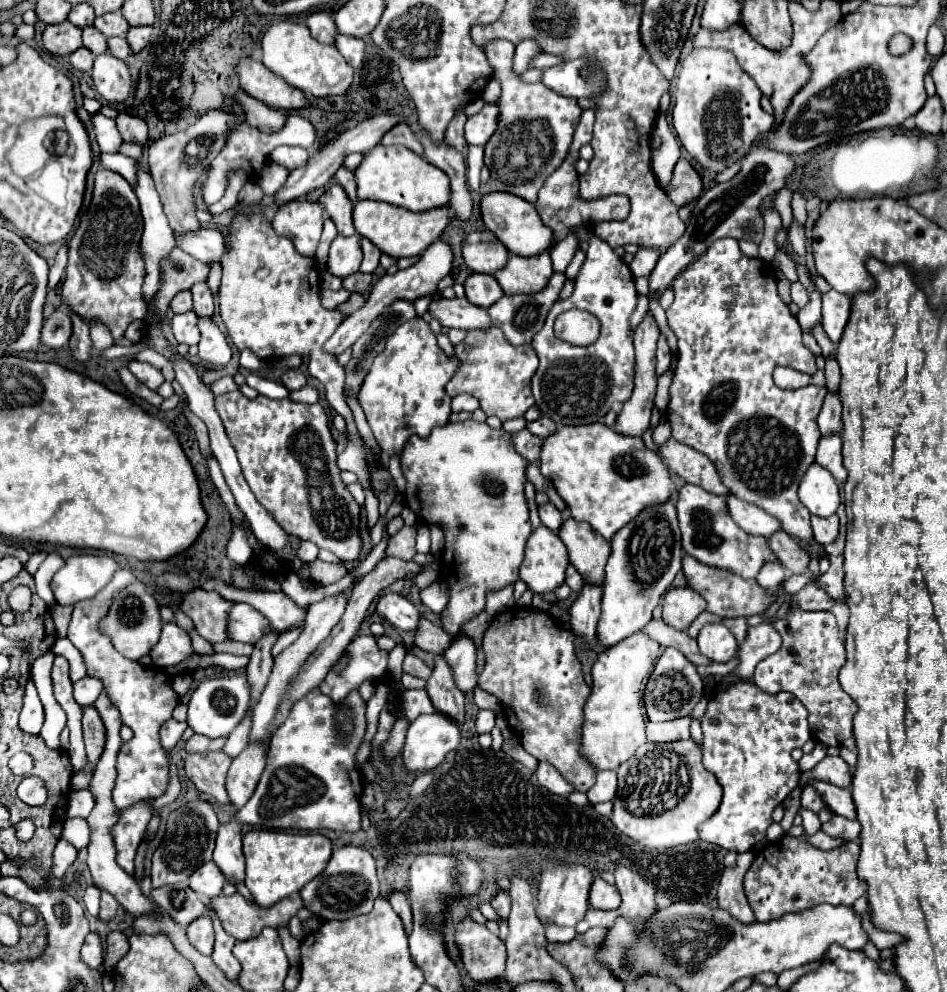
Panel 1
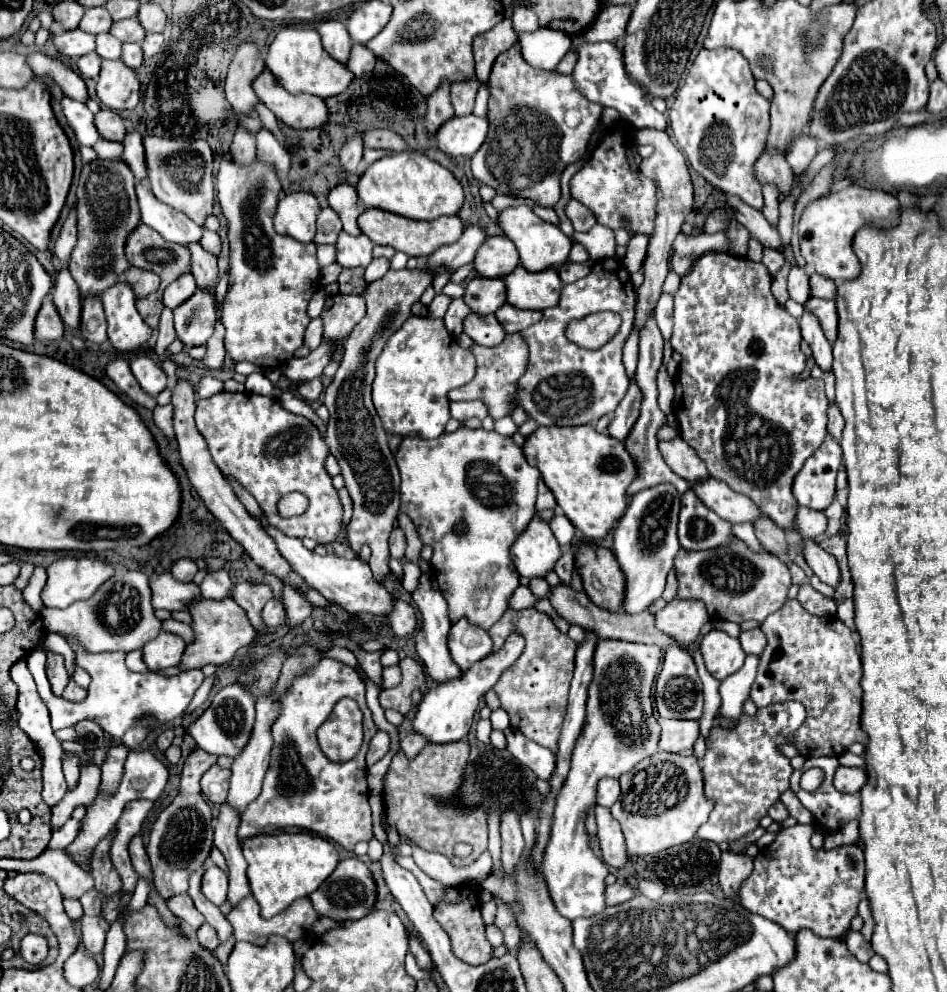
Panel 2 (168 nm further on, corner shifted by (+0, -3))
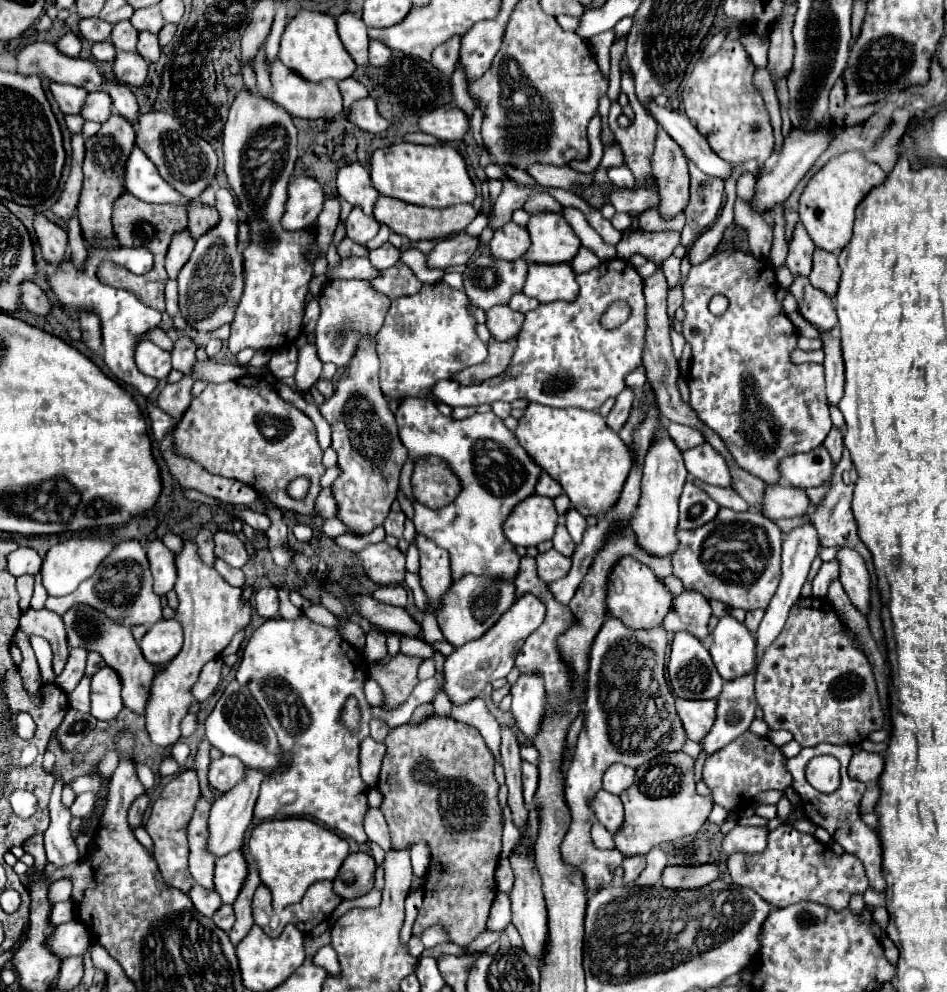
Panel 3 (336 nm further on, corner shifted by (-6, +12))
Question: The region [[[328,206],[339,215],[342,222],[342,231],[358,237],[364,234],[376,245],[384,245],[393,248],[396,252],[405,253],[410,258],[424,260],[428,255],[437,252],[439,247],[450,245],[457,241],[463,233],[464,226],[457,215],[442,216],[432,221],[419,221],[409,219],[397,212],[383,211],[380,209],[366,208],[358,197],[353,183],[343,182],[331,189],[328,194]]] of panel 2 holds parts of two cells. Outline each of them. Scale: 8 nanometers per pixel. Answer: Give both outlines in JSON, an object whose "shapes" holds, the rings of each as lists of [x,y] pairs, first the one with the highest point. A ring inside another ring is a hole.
{"shapes":[[[[343,182],[343,184],[333,187],[328,194],[327,205],[331,206],[331,209],[339,215],[342,231],[354,237],[362,234],[358,227],[357,218],[365,211],[366,205],[358,197],[353,183]]],[[[365,208],[365,211],[357,218],[357,223],[362,234],[367,235],[374,244],[389,246],[396,252],[421,260],[437,252],[439,247],[457,241],[464,230],[463,222],[456,214],[442,216],[432,221],[419,221],[409,219],[404,215],[397,215],[397,212],[390,213],[390,211],[374,208]]]]}

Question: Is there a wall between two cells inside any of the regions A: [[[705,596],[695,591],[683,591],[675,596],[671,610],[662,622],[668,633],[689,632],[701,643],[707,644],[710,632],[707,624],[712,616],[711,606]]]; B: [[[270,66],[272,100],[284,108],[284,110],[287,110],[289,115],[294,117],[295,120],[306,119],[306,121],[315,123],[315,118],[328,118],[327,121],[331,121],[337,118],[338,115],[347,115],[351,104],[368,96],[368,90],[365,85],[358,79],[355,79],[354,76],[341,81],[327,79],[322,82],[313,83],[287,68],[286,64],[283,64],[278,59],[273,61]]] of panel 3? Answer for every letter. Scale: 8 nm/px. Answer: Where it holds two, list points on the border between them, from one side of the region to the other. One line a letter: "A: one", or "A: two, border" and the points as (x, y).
A: one
B: two, border (338, 81), (337, 87), (342, 99), (343, 113)

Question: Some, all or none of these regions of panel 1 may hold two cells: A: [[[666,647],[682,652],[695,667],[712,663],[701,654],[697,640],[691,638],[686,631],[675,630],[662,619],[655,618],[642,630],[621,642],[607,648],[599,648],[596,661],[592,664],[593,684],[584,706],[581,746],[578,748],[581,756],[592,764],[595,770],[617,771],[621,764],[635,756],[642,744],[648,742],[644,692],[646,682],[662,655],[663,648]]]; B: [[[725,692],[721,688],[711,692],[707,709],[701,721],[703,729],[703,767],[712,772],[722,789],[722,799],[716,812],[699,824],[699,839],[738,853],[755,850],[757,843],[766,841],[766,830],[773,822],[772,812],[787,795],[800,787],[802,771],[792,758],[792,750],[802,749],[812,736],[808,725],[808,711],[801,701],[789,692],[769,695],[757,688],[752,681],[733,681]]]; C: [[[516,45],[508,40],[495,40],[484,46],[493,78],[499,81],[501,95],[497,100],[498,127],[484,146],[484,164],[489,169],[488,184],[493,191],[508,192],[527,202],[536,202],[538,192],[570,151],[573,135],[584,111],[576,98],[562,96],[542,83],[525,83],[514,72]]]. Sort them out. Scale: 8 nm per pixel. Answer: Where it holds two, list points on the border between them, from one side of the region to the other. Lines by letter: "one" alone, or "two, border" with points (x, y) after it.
A: two, border (640, 631), (649, 635), (662, 648)
B: one
C: one

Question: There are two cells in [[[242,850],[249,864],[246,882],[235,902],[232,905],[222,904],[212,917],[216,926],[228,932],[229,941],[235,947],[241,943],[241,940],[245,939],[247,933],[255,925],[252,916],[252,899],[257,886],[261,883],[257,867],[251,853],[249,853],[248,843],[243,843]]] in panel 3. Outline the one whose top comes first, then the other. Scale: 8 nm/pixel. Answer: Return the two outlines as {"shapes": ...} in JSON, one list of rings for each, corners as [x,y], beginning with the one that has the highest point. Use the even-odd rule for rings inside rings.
{"shapes":[[[[243,843],[242,850],[249,864],[249,873],[241,892],[239,892],[235,902],[232,904],[236,919],[235,923],[233,923],[233,928],[228,932],[228,937],[235,947],[241,943],[241,940],[245,939],[247,933],[255,925],[252,916],[252,899],[257,886],[261,883],[257,867],[251,853],[249,853],[248,843]]],[[[222,904],[219,910],[217,910],[215,915],[212,917],[212,920],[215,922],[216,926],[225,932],[231,931],[233,923],[235,923],[235,919],[234,908],[230,904]]]]}

